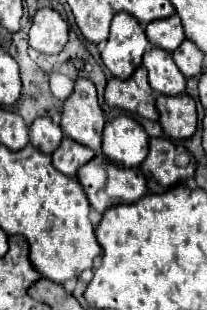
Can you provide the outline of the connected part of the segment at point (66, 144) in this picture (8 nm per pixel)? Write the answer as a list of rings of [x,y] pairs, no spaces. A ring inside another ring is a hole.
[[[64,136],[62,144],[58,146],[58,150],[52,154],[54,158],[54,168],[60,170],[66,176],[76,176],[78,168],[84,166],[88,160],[92,160],[96,156],[94,150],[90,150],[88,146],[82,146],[78,142],[74,142],[72,138]]]

